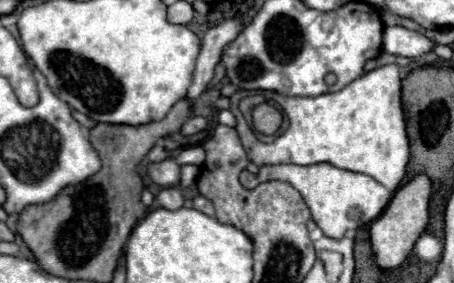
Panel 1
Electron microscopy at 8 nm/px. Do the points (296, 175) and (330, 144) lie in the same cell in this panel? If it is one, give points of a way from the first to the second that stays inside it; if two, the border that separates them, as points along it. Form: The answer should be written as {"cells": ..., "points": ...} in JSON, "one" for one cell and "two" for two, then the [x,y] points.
{"cells":"two","points":[[259,167],[280,164],[311,166],[312,164],[328,163],[342,170],[367,174],[393,193]]}

